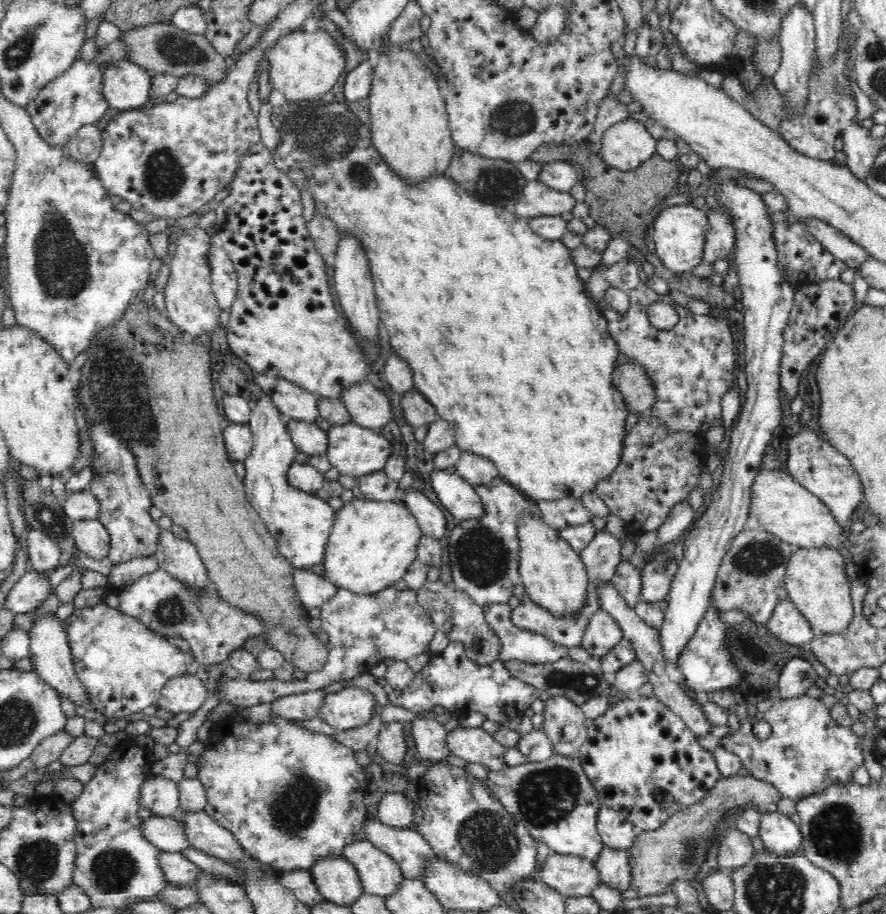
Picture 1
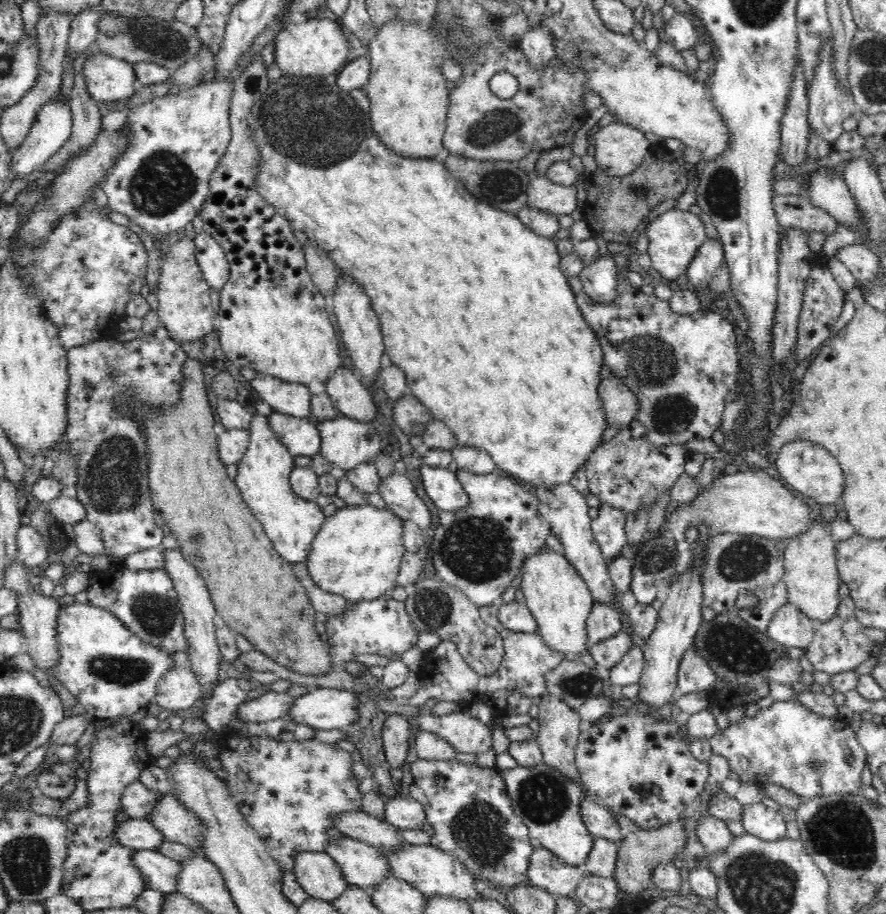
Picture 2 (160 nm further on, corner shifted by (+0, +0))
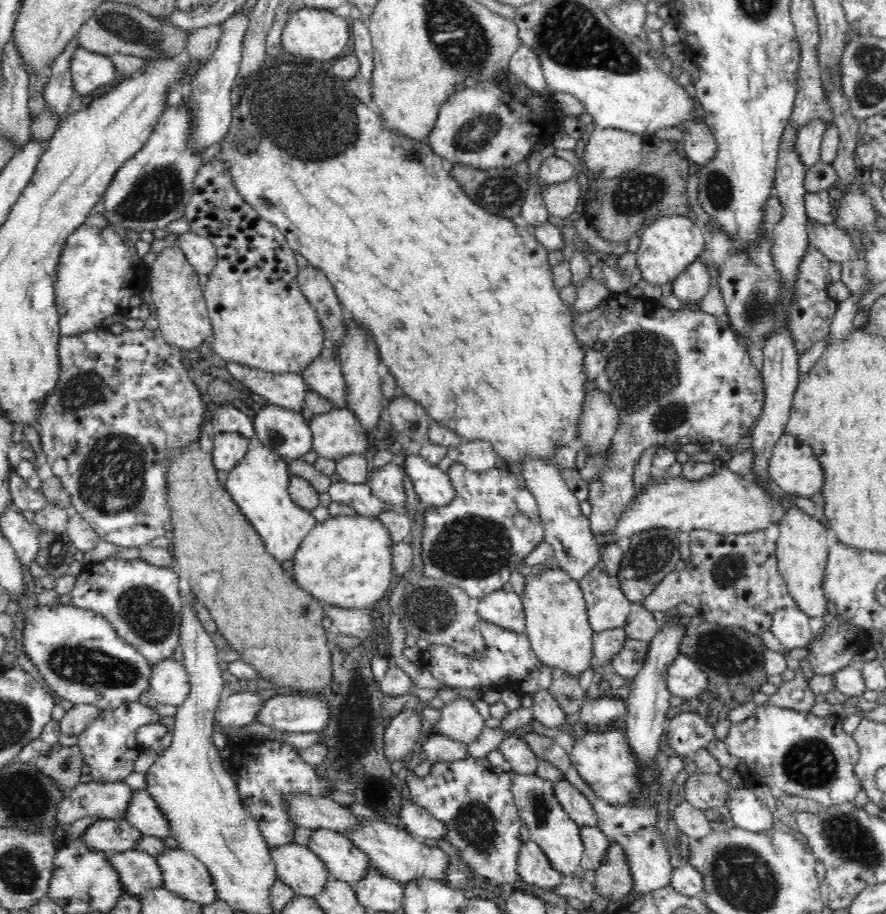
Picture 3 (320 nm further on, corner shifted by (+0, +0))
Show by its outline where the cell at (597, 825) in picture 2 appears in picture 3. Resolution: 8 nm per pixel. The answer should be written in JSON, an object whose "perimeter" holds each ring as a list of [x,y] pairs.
{"perimeter":[[[562,778],[554,781],[554,795],[562,809],[579,826],[592,826],[595,824],[596,815],[590,801],[571,782]]]}

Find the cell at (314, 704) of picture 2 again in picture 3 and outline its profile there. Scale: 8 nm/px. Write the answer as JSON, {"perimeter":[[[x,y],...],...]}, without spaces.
{"perimeter":[[[274,695],[263,703],[262,709],[254,716],[254,723],[266,725],[279,732],[318,732],[324,730],[328,724],[330,712],[326,700],[320,696],[298,695]]]}

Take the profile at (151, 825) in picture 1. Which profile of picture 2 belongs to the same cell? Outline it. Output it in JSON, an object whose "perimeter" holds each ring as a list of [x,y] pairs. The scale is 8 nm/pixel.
{"perimeter":[[[127,819],[114,828],[114,839],[120,845],[135,850],[154,850],[162,840],[162,833],[148,819]]]}

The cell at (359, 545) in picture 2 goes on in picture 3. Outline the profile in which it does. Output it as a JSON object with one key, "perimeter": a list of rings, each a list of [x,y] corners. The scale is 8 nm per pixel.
{"perimeter":[[[364,515],[330,517],[323,523],[316,523],[306,538],[300,542],[292,558],[290,577],[294,579],[296,585],[323,605],[369,611],[384,599],[384,594],[392,582],[393,566],[390,546],[393,543],[382,521],[377,517],[364,517]]]}

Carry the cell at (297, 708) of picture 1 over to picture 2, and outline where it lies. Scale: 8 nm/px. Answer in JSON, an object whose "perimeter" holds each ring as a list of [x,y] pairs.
{"perimeter":[[[266,692],[259,698],[242,702],[236,710],[236,718],[244,722],[268,722],[286,716],[294,698],[284,692]]]}

